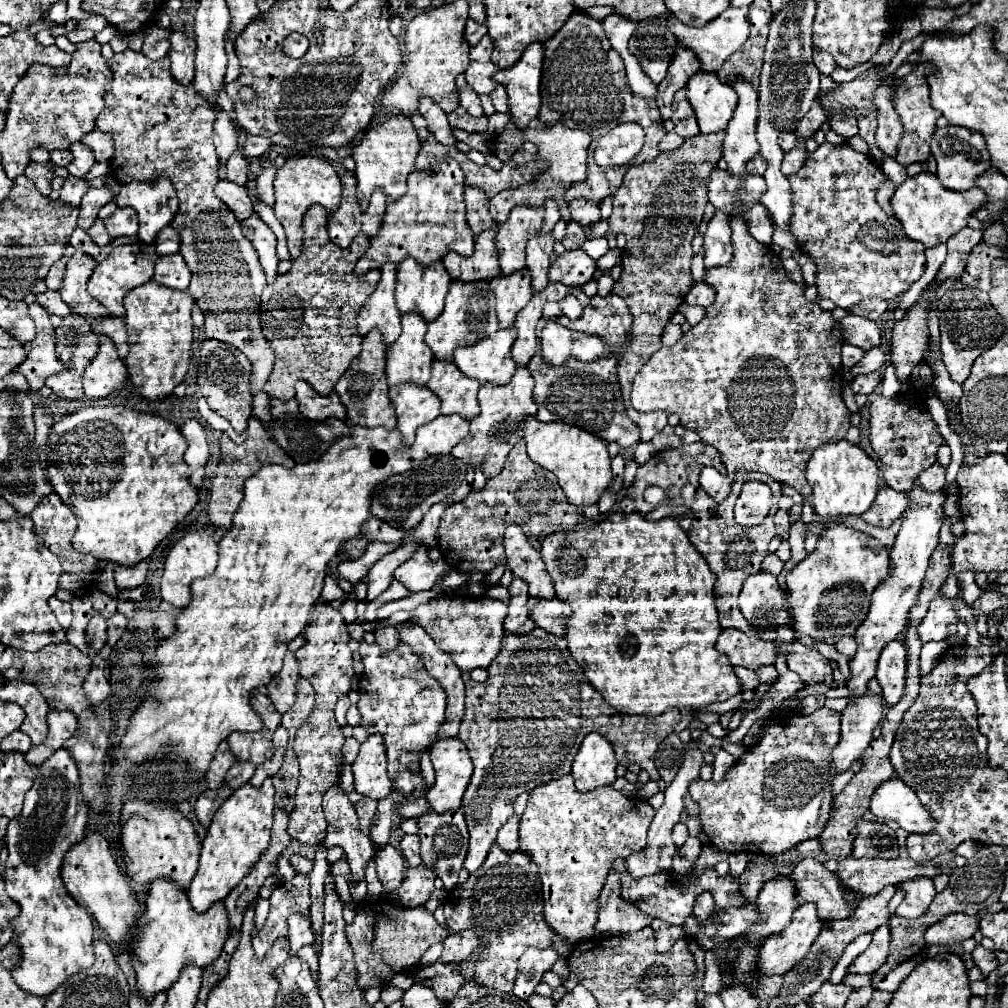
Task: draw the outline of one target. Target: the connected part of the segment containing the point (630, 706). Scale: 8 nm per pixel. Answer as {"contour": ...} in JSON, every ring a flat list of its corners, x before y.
{"contour":[[611,512,587,530,555,532,541,540,541,556,555,582,555,592,559,598,571,600,573,614,565,634,569,652,583,668,589,684,623,714,657,716,669,706,705,708,741,690,727,656,715,648,723,630,713,604,715,576,689,542,679,520,679,516,667,516,653,522,639,512]]}

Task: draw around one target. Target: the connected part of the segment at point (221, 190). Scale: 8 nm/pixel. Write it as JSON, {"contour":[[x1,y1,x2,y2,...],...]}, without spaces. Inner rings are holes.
{"contour":[[219,180,215,186,215,194,229,206,237,220,245,220,253,212,253,204,245,186,239,186,231,180]]}

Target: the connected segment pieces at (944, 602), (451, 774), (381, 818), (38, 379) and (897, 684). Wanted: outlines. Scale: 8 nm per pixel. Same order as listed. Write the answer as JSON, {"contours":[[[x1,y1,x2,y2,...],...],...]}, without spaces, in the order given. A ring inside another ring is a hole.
{"contours":[[[957,592,955,598,945,598,943,594,939,594,931,602,927,616,921,620,921,624,917,628,919,630,919,638,923,642,945,640,949,636,947,626,957,622,957,614,955,614,955,604,957,602,963,602,963,594,961,592]],[[443,738,431,746,429,754,435,768,435,784,425,798,431,810,437,814,459,810,463,792,473,774,473,762,465,744,459,738]],[[387,796,377,802,377,814,373,818,373,826,369,834,375,846,385,846,389,842,389,834,393,826,393,810,395,810,393,796]],[[37,303,33,305,35,307,35,317,37,317,35,318,37,336,31,342,29,356,19,366,19,370,27,378,29,386,43,386,47,376,63,370,63,364,55,354,55,328,51,324,49,313]],[[893,640,881,650,875,678,881,684,883,698,889,706,897,704,903,694,905,660,907,660,907,650,905,650,905,644,901,644,901,640]]]}

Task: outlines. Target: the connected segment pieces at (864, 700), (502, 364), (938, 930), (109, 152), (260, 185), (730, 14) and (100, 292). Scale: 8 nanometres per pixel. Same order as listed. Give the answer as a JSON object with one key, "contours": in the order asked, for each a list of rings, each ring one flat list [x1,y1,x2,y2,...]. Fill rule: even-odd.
{"contours":[[[867,694,841,712,841,740,833,748,833,768,837,774,851,768,873,740,873,728,883,718,883,698]],[[515,328,497,330,493,336,481,340,481,344,473,344,469,348,457,348,453,354,453,362,457,368,469,376,493,384,507,384,517,368,511,358,511,346,517,336]],[[949,914,941,922,933,924,925,932,927,946,947,946,959,944,971,938,979,930,979,922,967,914]],[[93,130,83,136,81,144,89,146,95,154,97,162,109,162,113,156,113,138,109,134,103,134,99,130]],[[265,166,263,172,261,172,259,178,257,178,257,196,259,196,265,204,269,204,269,206,273,206,273,202,275,202,275,196,273,196,275,170,277,170,275,166]],[[727,8,723,14,719,14,717,18,713,18,711,22,707,22,701,28,685,26,685,24,681,24,677,18,673,18,669,14,669,30,677,36,677,40,687,50,693,50,693,54,701,62,701,72,717,72,723,66,723,62,745,44,745,40,749,36,747,8]],[[139,242,139,246,117,246,103,262,99,262,93,270,93,276,89,278,87,290,89,294,99,300,107,312,111,316,125,316,125,306,123,306,123,298,129,290,133,290,139,284,145,284,153,278,153,266,155,266,157,254,153,252,153,244,143,244]]]}

